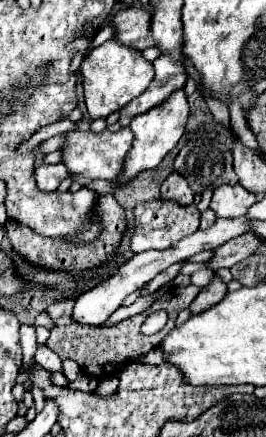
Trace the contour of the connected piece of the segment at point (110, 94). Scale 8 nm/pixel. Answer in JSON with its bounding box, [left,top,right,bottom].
[81,40,155,120]

